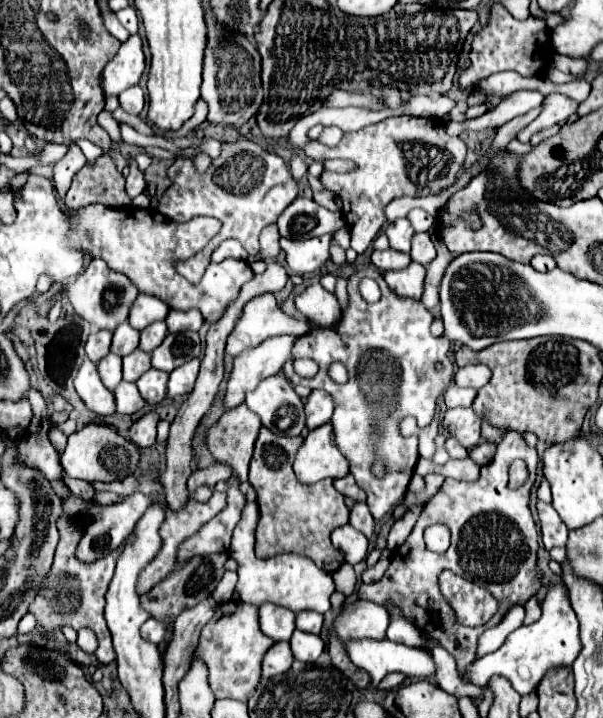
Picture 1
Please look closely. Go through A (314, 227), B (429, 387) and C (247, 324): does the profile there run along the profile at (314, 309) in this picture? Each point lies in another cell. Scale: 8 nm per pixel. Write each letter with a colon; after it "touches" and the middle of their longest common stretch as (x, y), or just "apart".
A: apart
B: touches (331, 325)
C: touches (306, 318)

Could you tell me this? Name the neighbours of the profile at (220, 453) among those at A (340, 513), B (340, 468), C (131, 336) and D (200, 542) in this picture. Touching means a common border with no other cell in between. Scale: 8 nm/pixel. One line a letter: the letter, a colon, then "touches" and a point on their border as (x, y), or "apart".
A: touches (253, 453)
B: apart
C: apart
D: touches (238, 477)

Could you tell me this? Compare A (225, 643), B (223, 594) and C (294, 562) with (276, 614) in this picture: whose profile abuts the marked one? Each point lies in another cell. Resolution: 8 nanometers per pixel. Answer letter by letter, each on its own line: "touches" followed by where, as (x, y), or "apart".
A: touches (260, 627)
B: apart
C: touches (278, 605)

